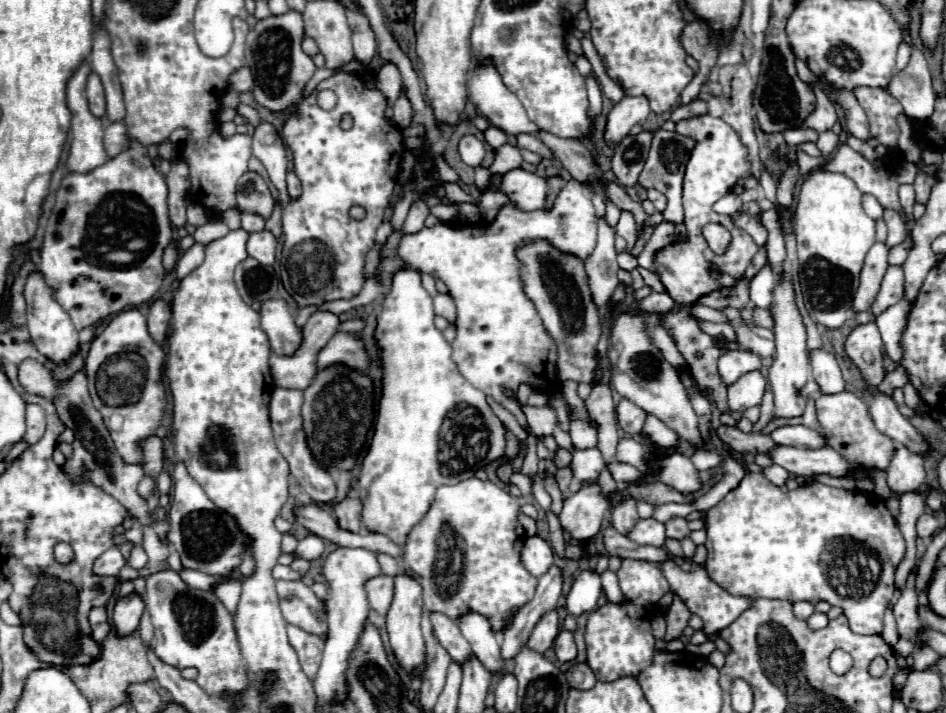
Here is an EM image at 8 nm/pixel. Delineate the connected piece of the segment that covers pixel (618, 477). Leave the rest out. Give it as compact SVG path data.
M610 462L606 466L606 470L612 474L612 478L618 482L618 484L630 484L630 482L636 482L640 478L640 470L630 466L630 464L622 464L622 462Z

